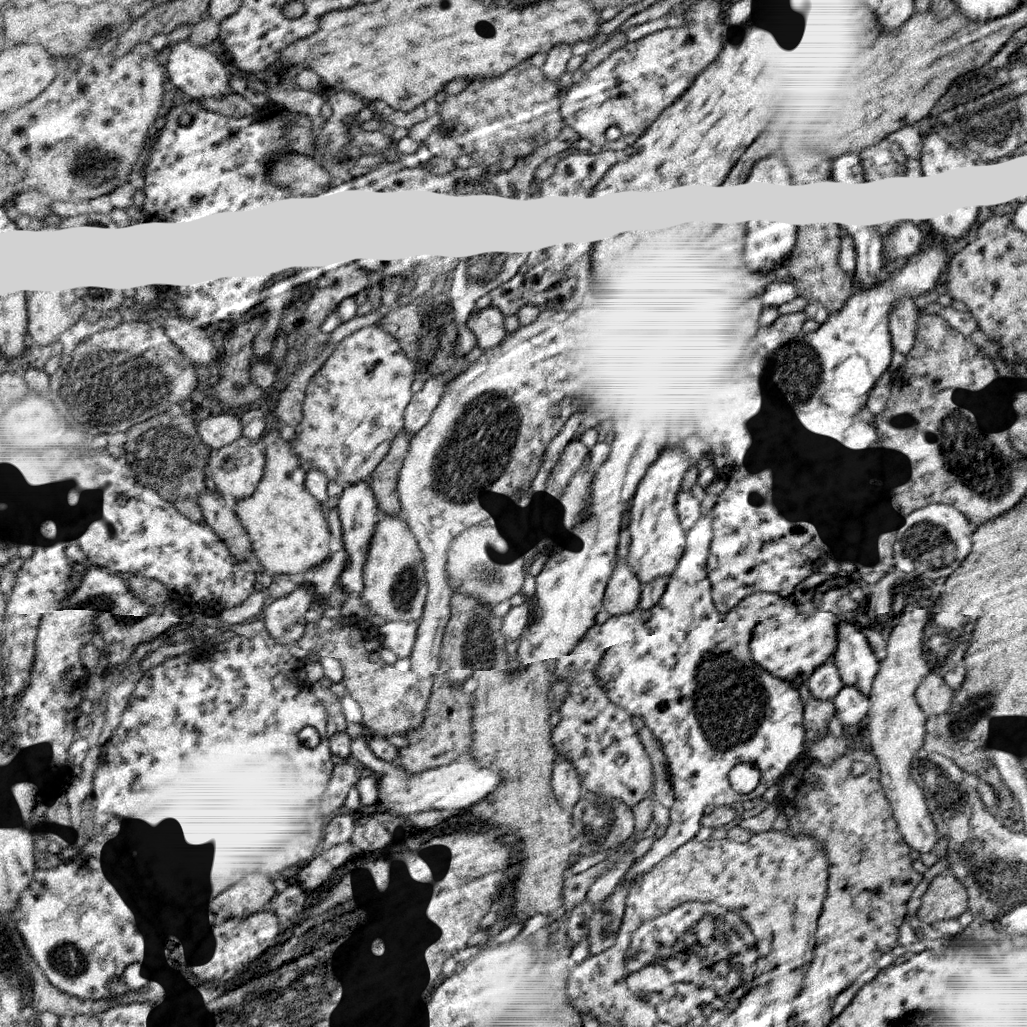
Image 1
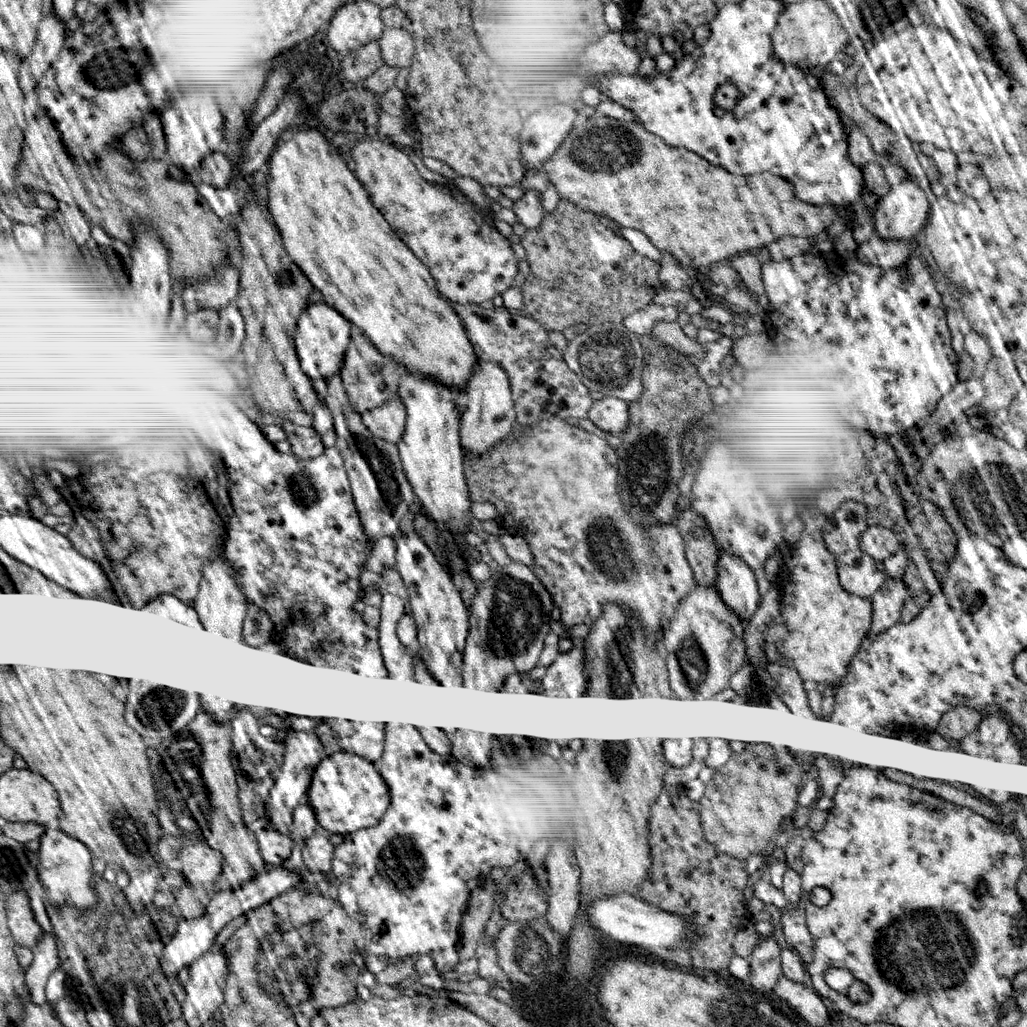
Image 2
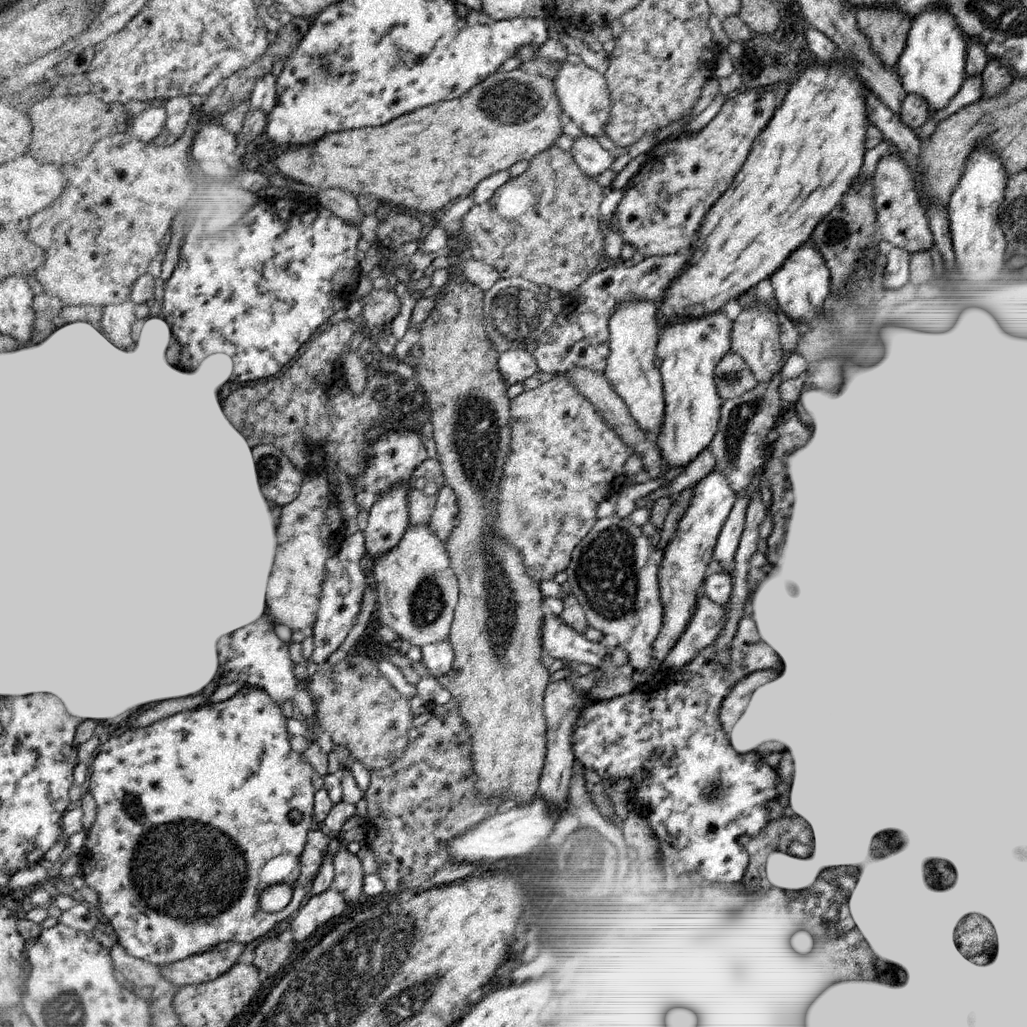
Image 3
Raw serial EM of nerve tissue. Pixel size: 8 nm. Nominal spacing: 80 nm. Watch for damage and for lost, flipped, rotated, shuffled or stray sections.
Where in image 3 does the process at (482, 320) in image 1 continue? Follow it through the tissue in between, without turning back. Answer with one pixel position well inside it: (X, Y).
(515, 367)

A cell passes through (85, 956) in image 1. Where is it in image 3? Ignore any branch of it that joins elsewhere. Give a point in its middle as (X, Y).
(73, 996)

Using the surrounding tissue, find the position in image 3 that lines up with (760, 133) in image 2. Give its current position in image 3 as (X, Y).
(364, 84)

